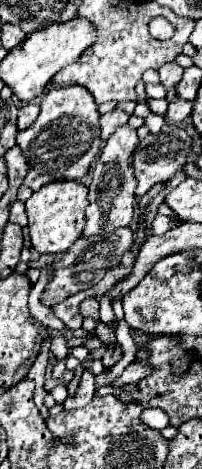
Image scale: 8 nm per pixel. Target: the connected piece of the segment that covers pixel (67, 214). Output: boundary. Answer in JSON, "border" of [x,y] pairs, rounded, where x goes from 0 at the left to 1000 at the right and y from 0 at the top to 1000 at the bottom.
{"border":[[[307,384],[307,388],[238,388],[198,405],[178,405],[129,426],[129,461],[139,461],[139,490],[149,512],[178,537],[198,542],[287,542],[327,537],[337,525],[376,507],[396,507],[416,490],[416,448],[436,439],[436,401],[376,384]]]}

